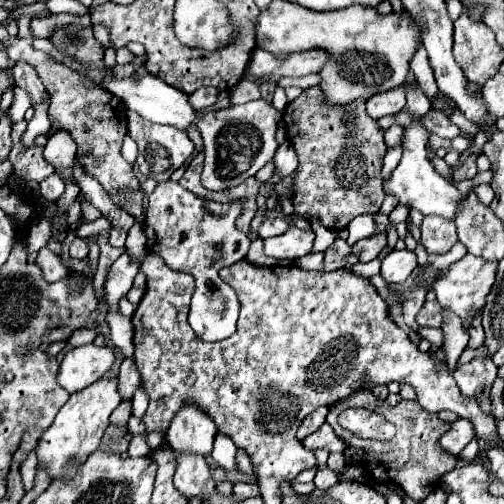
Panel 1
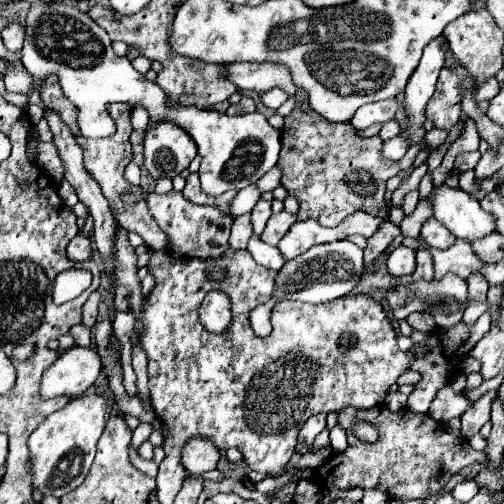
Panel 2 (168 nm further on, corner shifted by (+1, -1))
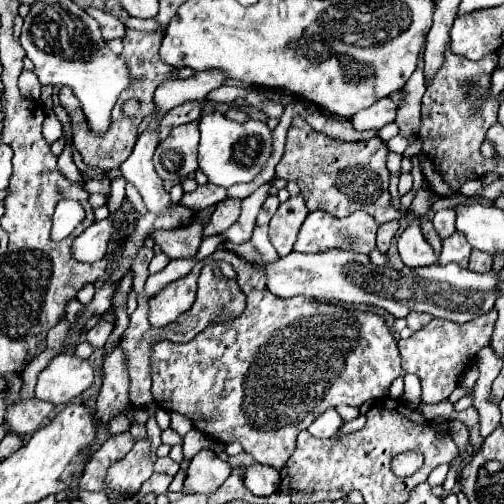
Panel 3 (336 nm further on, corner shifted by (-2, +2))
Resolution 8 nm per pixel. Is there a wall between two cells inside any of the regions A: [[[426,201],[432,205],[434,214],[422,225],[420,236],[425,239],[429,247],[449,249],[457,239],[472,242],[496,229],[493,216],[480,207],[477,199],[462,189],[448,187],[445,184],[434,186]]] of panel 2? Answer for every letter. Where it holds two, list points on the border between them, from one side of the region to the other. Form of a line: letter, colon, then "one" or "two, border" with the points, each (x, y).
A: two, border (432, 217), (441, 222), (457, 238)

